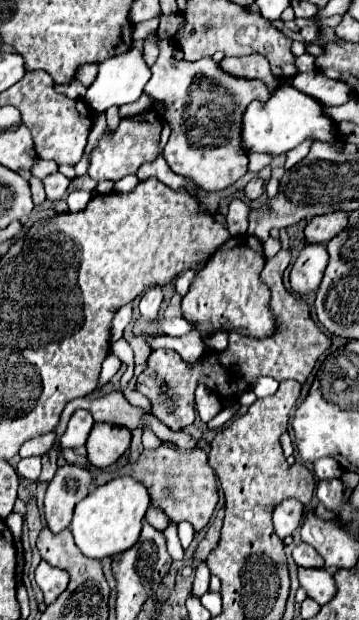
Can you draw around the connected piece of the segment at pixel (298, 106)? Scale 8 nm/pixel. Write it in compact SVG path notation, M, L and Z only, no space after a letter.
M292 85L280 87L272 93L272 97L266 103L252 101L250 107L244 113L244 129L242 129L242 143L246 151L258 151L258 153L272 153L280 155L296 145L300 145L304 139L314 137L316 141L332 141L336 137L336 127L330 117L324 117L324 107L294 89Z

